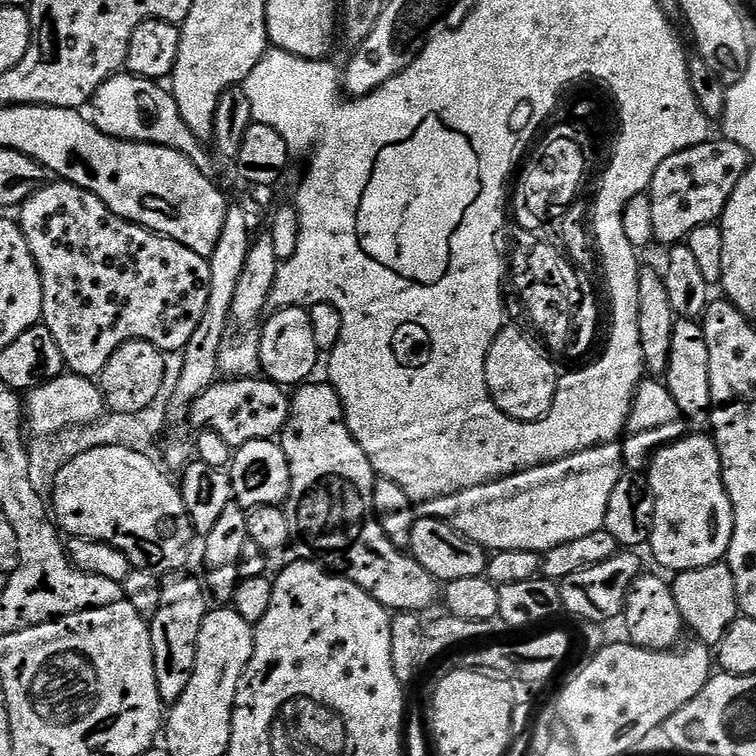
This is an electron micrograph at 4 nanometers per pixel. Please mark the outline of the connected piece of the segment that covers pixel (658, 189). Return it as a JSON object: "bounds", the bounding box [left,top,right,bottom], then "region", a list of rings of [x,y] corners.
{"bounds":[646,138,749,246],"region":[[[710,138],[704,144],[670,154],[670,158],[654,170],[652,184],[646,193],[654,221],[653,241],[657,245],[675,246],[687,241],[690,230],[717,223],[749,163],[749,152],[723,138]]]}

